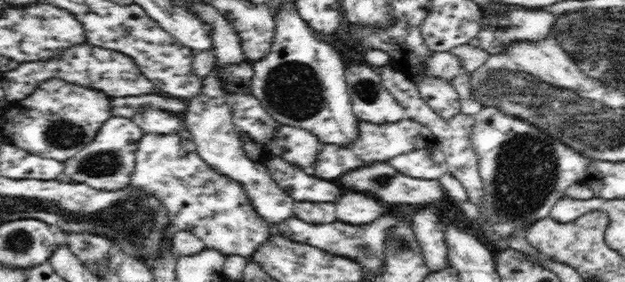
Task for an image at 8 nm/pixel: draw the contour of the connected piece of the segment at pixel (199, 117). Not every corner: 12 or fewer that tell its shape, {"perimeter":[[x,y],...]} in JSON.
{"perimeter":[[221,81],[187,100],[184,129],[198,156],[242,184],[270,226],[294,199],[246,156]]}

